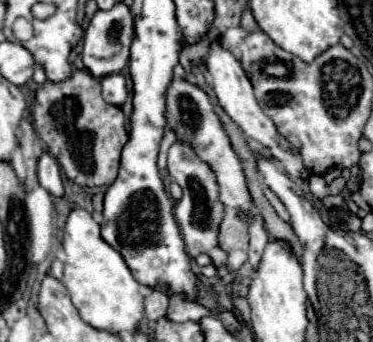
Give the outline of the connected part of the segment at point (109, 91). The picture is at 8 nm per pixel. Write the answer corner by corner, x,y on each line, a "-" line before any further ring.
111,74
101,78
101,88
103,88
103,98
115,106
121,106
129,96
125,78
121,74

